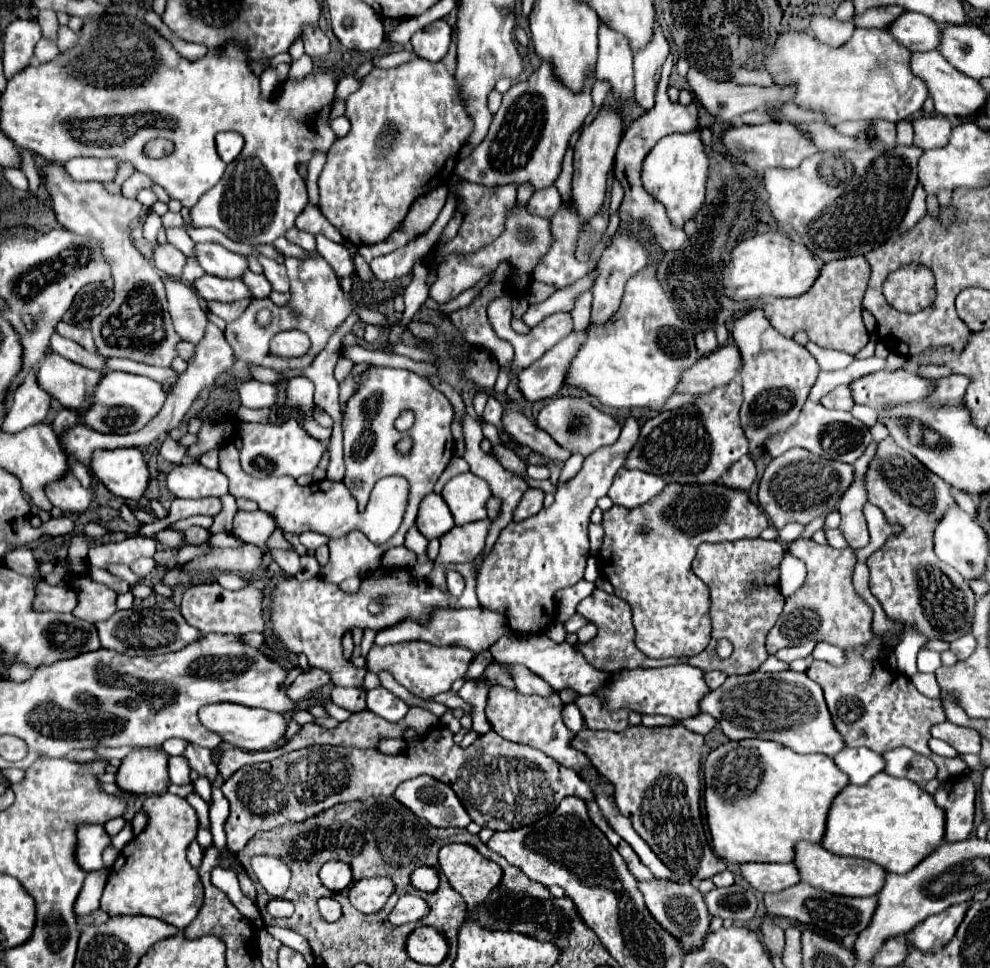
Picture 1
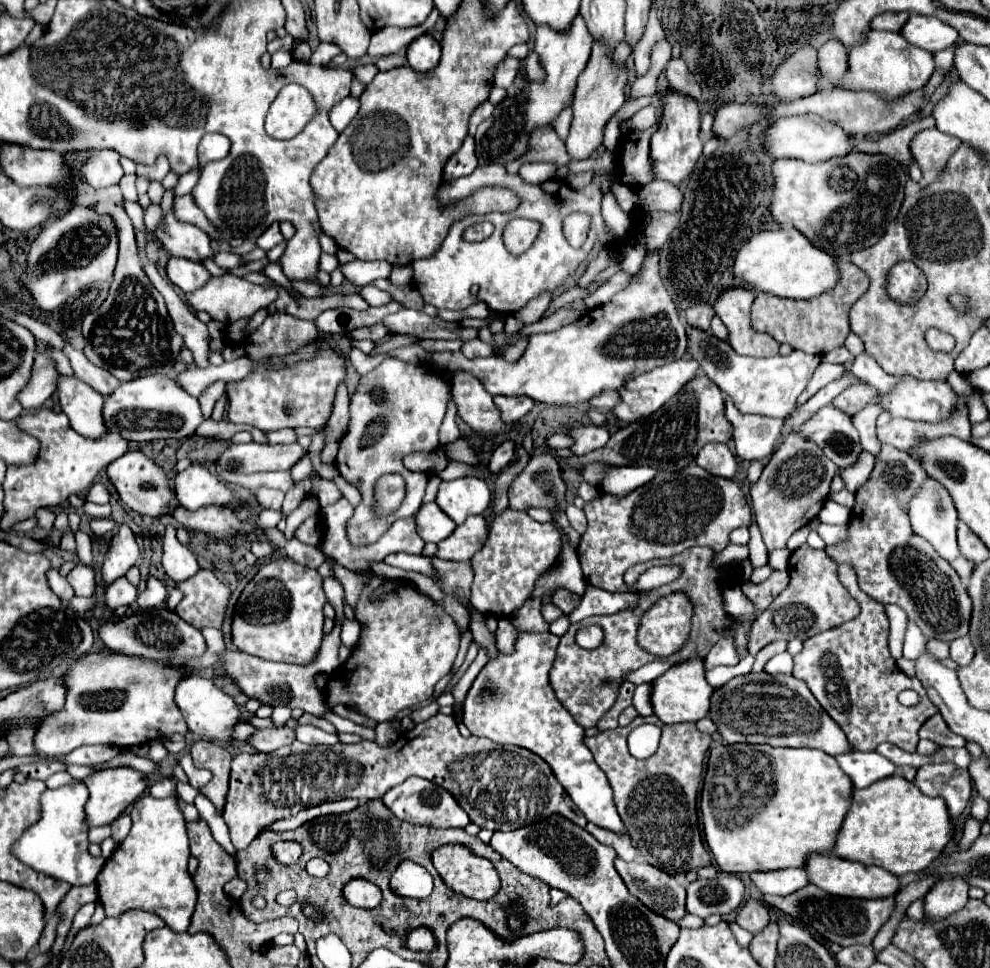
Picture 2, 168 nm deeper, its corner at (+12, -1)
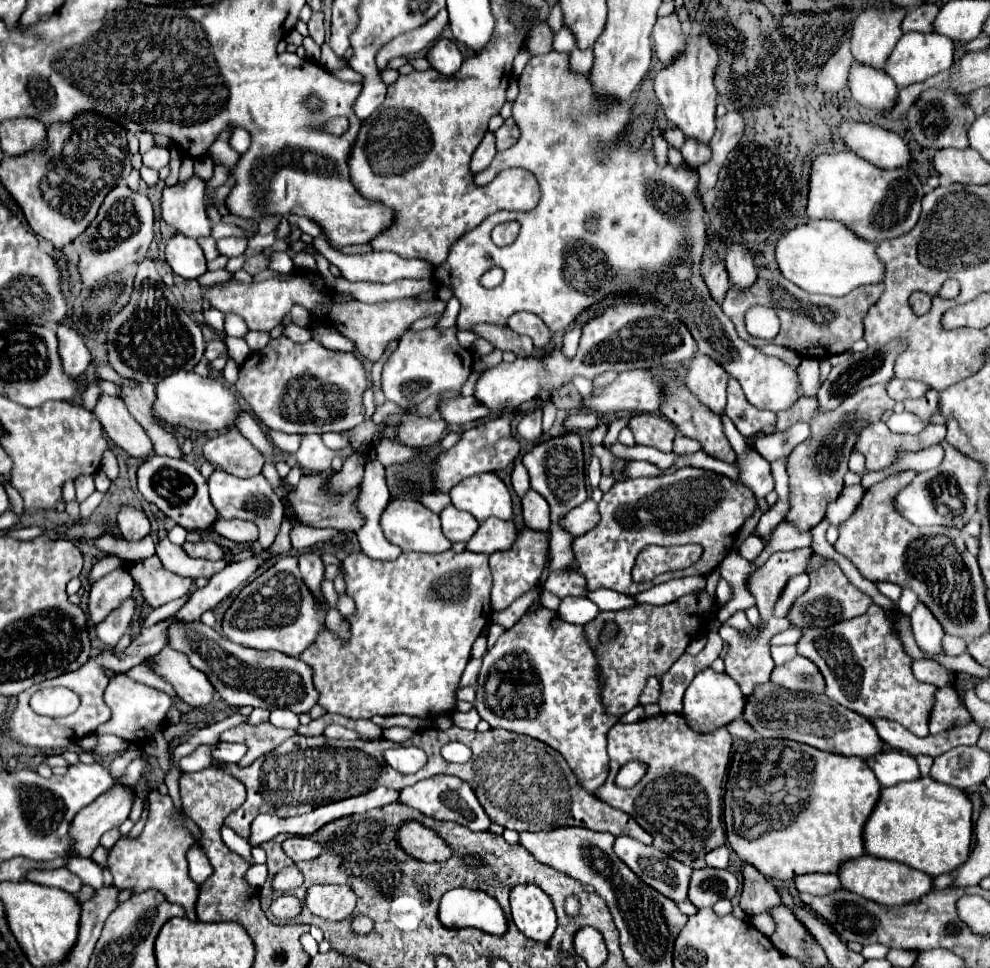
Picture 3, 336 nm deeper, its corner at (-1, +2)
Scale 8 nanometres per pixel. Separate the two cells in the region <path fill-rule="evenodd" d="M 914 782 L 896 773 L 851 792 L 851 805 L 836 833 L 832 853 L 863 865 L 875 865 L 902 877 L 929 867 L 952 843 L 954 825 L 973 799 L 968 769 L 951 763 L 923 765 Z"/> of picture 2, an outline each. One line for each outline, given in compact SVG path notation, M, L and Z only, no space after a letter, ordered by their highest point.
M951 763L923 765L916 772L914 785L929 797L944 799L953 825L973 799L973 780L968 769Z
M898 772L862 790L853 788L851 805L836 833L832 853L841 859L886 869L899 878L929 867L952 843L953 830L944 799L921 793L914 782Z

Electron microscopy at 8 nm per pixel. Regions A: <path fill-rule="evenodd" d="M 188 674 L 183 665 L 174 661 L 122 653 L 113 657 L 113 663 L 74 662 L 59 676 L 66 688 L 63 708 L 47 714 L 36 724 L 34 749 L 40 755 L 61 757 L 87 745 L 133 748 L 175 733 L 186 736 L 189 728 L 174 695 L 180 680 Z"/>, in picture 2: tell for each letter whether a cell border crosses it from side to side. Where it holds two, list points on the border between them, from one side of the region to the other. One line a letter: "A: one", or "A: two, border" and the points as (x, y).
A: one

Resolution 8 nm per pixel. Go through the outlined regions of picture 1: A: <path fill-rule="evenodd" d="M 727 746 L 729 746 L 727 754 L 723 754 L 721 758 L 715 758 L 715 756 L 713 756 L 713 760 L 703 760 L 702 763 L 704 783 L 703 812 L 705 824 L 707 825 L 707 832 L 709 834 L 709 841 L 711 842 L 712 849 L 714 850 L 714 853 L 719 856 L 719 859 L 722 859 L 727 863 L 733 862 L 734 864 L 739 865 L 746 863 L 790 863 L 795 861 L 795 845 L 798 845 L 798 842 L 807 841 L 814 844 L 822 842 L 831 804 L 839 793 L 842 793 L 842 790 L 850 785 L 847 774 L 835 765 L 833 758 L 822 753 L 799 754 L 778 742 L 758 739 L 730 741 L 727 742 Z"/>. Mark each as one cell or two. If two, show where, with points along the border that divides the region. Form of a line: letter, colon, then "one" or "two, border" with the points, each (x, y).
A: one

